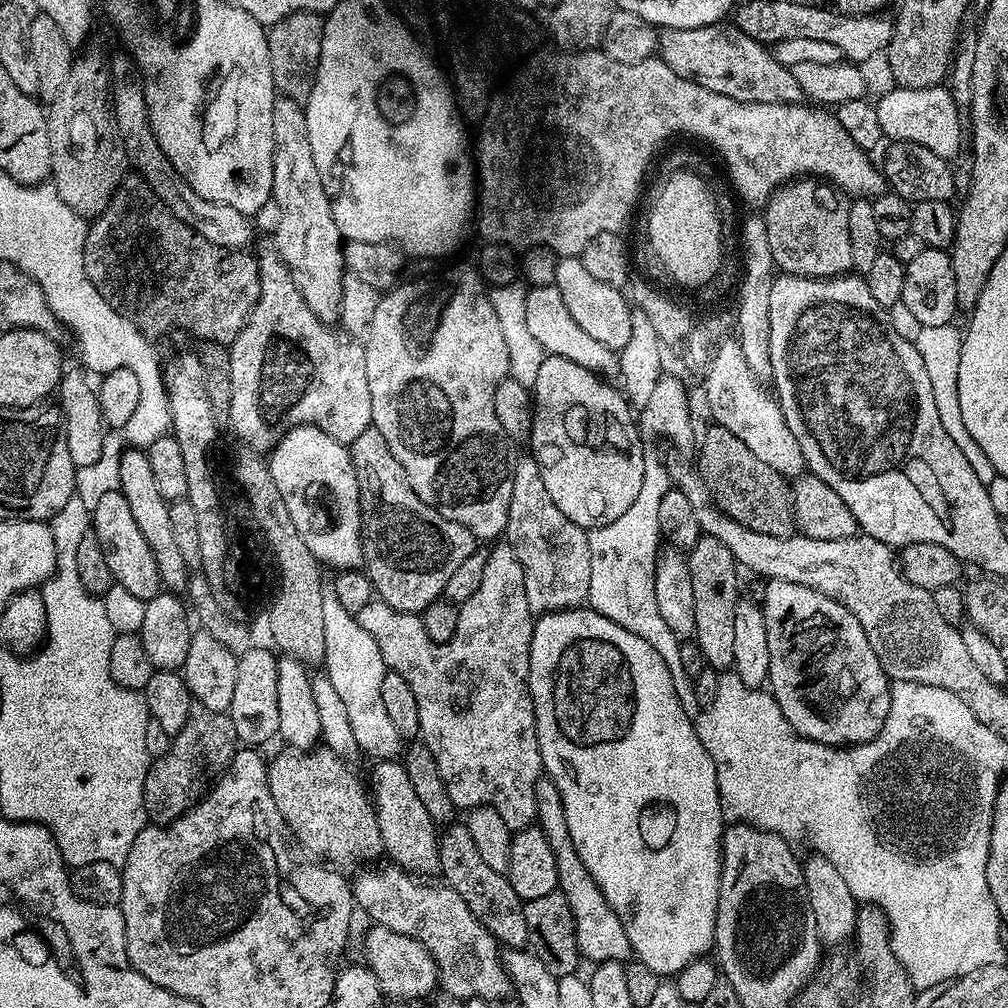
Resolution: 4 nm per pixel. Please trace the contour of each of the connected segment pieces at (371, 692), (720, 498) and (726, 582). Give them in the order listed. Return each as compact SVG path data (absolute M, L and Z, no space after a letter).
M328 594L322 606L322 623L326 625L326 646L324 647L323 671L334 684L335 693L342 698L347 709L347 717L353 726L358 746L364 756L373 756L373 761L394 760L401 755L402 741L398 730L394 730L386 715L386 705L382 702L382 678L385 674L382 650L378 650L374 638L358 626L338 602L338 598Z
M713 423L712 428L704 432L704 441L700 444L700 464L698 471L706 482L706 486L712 491L712 498L716 505L724 511L726 516L734 518L742 526L746 526L751 532L761 532L771 536L790 536L794 532L794 517L792 514L792 493L790 484L785 477L780 475L774 466L766 466L742 438L734 438L730 430L726 430L722 425Z
M701 535L700 541L687 553L690 566L690 582L694 586L694 626L696 627L696 645L702 650L705 665L717 670L728 670L734 662L734 606L742 599L740 580L736 577L738 565L734 554L718 542L718 538Z

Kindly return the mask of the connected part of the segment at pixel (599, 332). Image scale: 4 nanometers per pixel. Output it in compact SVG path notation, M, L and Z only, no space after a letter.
M562 256L558 262L558 271L554 278L558 294L562 294L562 302L566 310L574 317L574 322L582 326L585 334L591 334L602 346L610 346L621 350L630 341L631 316L633 305L623 291L614 286L606 286L606 282L594 278L590 270L580 261L579 256Z

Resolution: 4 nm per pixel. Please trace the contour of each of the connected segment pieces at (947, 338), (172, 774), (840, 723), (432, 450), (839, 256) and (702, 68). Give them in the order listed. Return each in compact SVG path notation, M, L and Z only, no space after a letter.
M953 323L942 326L921 326L918 338L914 343L916 349L922 355L922 360L926 365L926 372L930 374L934 404L938 409L939 418L942 421L942 426L945 427L946 434L953 439L955 446L965 455L966 460L978 476L978 480L983 484L989 484L997 476L993 463L986 458L986 454L983 453L982 448L971 437L962 419L961 406L958 403L958 363L961 357L963 335L961 329L955 326Z
M199 706L190 710L186 726L172 737L172 744L166 754L155 757L149 763L144 779L144 811L154 824L169 824L182 814L189 812L208 791L210 782L225 772L234 758L238 741L234 722L227 712L215 712Z
M769 580L762 599L766 634L770 645L770 674L767 687L782 714L797 735L814 742L851 746L873 740L890 714L892 684L878 662L858 618L838 600L831 600L816 588L785 580Z
M452 268L441 274L437 280L412 280L409 284L400 282L380 297L378 308L371 319L369 332L363 341L366 354L366 382L370 382L370 410L372 411L372 427L386 438L386 446L390 446L390 454L402 462L402 470L406 470L406 478L422 498L438 514L442 514L450 522L458 522L466 526L477 538L477 541L492 542L496 536L508 527L508 511L510 510L510 494L514 494L514 455L513 445L508 439L506 430L502 430L502 422L498 422L498 414L494 408L494 394L504 380L509 379L510 353L506 350L506 337L502 334L502 326L498 323L498 314L494 314L494 306L488 297L486 287L479 271L472 268Z
M797 178L789 180L787 184L780 185L773 192L767 204L763 205L762 215L766 222L766 235L770 237L770 254L781 273L789 276L819 276L827 278L829 276L843 276L853 271L852 259L850 258L850 200L835 184L823 178Z
M721 22L697 28L664 28L658 36L658 56L674 74L747 104L798 104L805 99L791 67L780 64L765 45L742 34L735 23Z

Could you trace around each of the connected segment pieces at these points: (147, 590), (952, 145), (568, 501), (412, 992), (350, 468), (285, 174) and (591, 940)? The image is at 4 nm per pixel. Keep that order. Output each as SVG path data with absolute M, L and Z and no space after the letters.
M119 490L102 494L98 506L91 509L91 531L100 539L115 583L126 586L130 594L135 594L146 602L162 591L158 562L154 562L154 554L150 546L146 546L146 538L142 538L142 530L138 530L134 517L130 515L130 505L126 503L126 498Z
M892 86L881 100L875 101L878 110L878 122L882 122L882 130L889 141L905 140L918 142L918 146L926 146L926 150L934 150L944 160L955 161L960 152L960 143L965 143L966 132L960 129L961 105L957 104L947 87L934 88L902 88Z
M545 355L542 367L538 370L538 382L534 389L534 407L532 409L532 434L530 437L530 454L538 462L538 470L542 474L542 482L546 482L546 491L550 493L550 498L554 498L554 506L570 518L578 527L591 530L600 528L603 524L614 522L614 518L622 518L630 506L634 506L634 498L638 498L638 490L642 490L642 478L644 477L644 462L646 453L644 453L644 444L640 441L642 437L641 429L634 419L633 409L625 399L625 394L619 387L611 388L611 383L605 382L595 372L586 370L578 366L578 362L570 362L570 358L561 356Z
M379 926L370 927L364 936L364 956L366 966L378 978L380 988L389 1001L414 1002L423 996L433 995L432 987L438 984L437 962L426 946L404 934Z
M304 424L301 428L287 432L278 441L276 447L271 449L266 463L274 478L274 486L278 486L282 493L282 502L286 502L286 510L290 510L290 522L294 522L294 530L302 534L302 542L306 542L310 554L314 554L321 565L328 567L329 564L332 570L359 569L364 563L360 541L360 491L351 451L330 438L330 434Z
M277 95L274 102L274 186L272 199L278 202L282 219L274 234L274 247L282 262L294 278L294 286L306 298L306 306L314 310L314 315L323 324L335 325L340 319L342 307L343 280L346 275L344 266L344 244L338 226L332 217L332 202L326 198L318 166L314 166L314 154L310 150L310 130L305 105L294 98Z
M542 778L534 786L536 799L535 823L546 834L546 842L550 842L550 850L554 850L554 862L558 865L558 891L566 894L566 902L570 902L570 914L574 914L574 930L578 938L578 950L585 961L592 960L593 965L611 960L628 962L634 953L630 946L630 938L626 938L626 929L618 922L618 914L610 908L610 902L602 894L598 882L586 870L586 862L578 856L574 846L574 838L570 838L570 826L566 824L566 806L562 804L562 794L558 794L558 786L554 781Z

